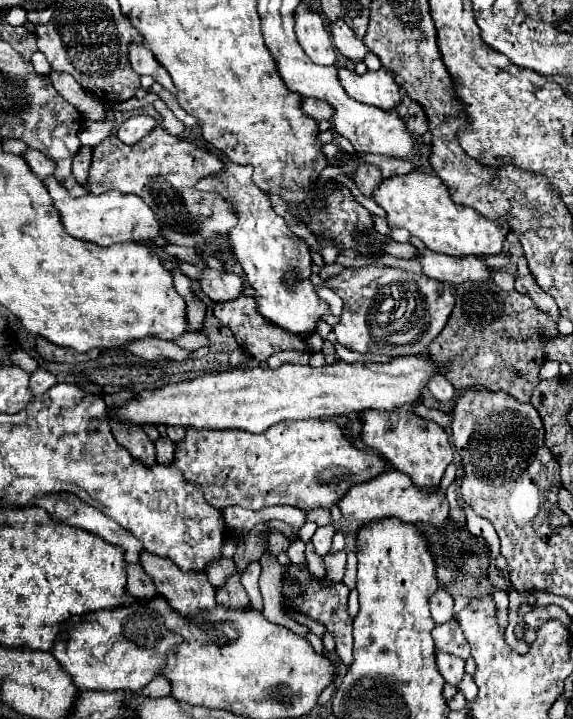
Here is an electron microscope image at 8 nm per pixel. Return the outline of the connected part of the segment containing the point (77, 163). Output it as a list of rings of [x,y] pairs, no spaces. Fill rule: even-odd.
[[[80,147],[80,151],[72,159],[72,175],[80,185],[86,185],[90,161],[92,161],[92,147]]]

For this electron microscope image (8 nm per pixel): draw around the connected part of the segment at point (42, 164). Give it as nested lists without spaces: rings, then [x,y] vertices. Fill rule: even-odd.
[[[28,149],[22,157],[26,159],[26,163],[30,165],[30,169],[32,169],[42,181],[48,179],[48,177],[54,173],[54,169],[56,169],[56,163],[52,163],[52,159],[44,157],[40,151],[32,151],[32,149]]]

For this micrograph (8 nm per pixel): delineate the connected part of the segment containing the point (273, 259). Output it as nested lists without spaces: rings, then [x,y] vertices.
[[[218,155],[218,159],[222,163],[222,171],[218,171],[218,175],[210,175],[198,181],[196,187],[204,191],[216,191],[234,205],[234,215],[238,223],[228,231],[228,235],[234,255],[236,259],[240,259],[240,265],[246,273],[248,285],[256,289],[260,313],[278,327],[284,327],[286,331],[300,335],[314,333],[316,323],[320,321],[322,315],[330,313],[330,309],[328,303],[318,297],[310,281],[312,275],[310,245],[288,229],[284,217],[274,213],[268,195],[264,195],[250,181],[250,167],[232,167],[228,157],[224,155]]]

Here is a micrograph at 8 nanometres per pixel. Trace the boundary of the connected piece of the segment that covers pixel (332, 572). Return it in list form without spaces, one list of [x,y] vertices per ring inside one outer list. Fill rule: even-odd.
[[[342,550],[337,552],[337,554],[327,554],[322,557],[322,560],[326,569],[325,579],[332,582],[341,582],[346,570],[346,552]]]

